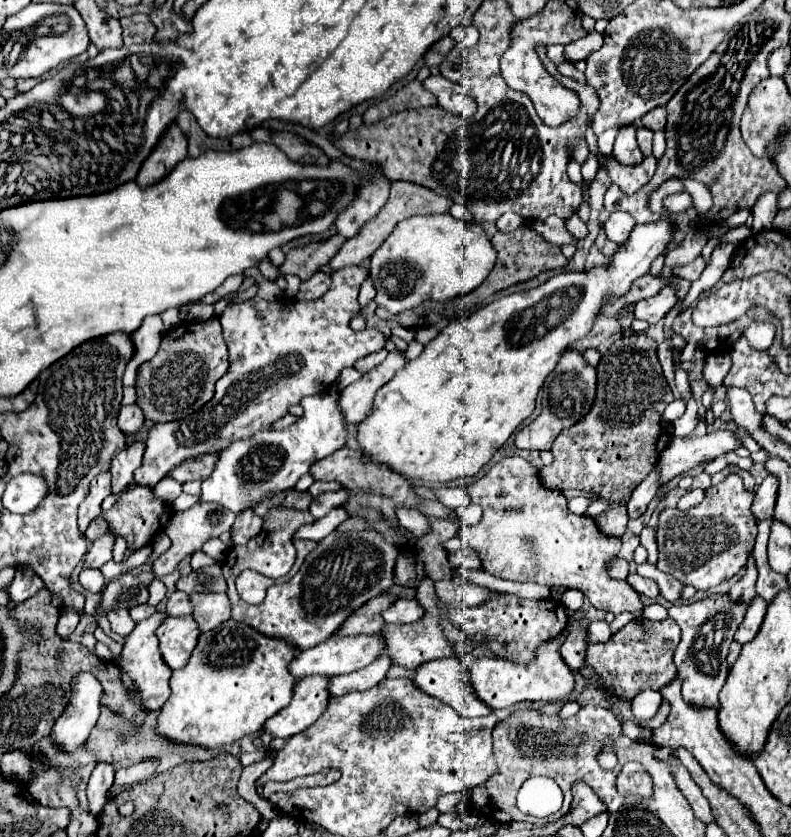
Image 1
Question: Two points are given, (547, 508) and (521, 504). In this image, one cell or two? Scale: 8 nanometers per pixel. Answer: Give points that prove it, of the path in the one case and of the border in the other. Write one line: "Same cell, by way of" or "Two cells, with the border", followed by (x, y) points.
Same cell, by way of (533, 499)

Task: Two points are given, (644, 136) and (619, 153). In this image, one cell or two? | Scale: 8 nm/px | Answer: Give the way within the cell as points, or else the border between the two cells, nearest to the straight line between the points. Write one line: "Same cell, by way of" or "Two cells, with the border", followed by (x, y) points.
Two cells, with the border (636, 124), (636, 140), (639, 149), (641, 150), (641, 153), (644, 153), (644, 156)

